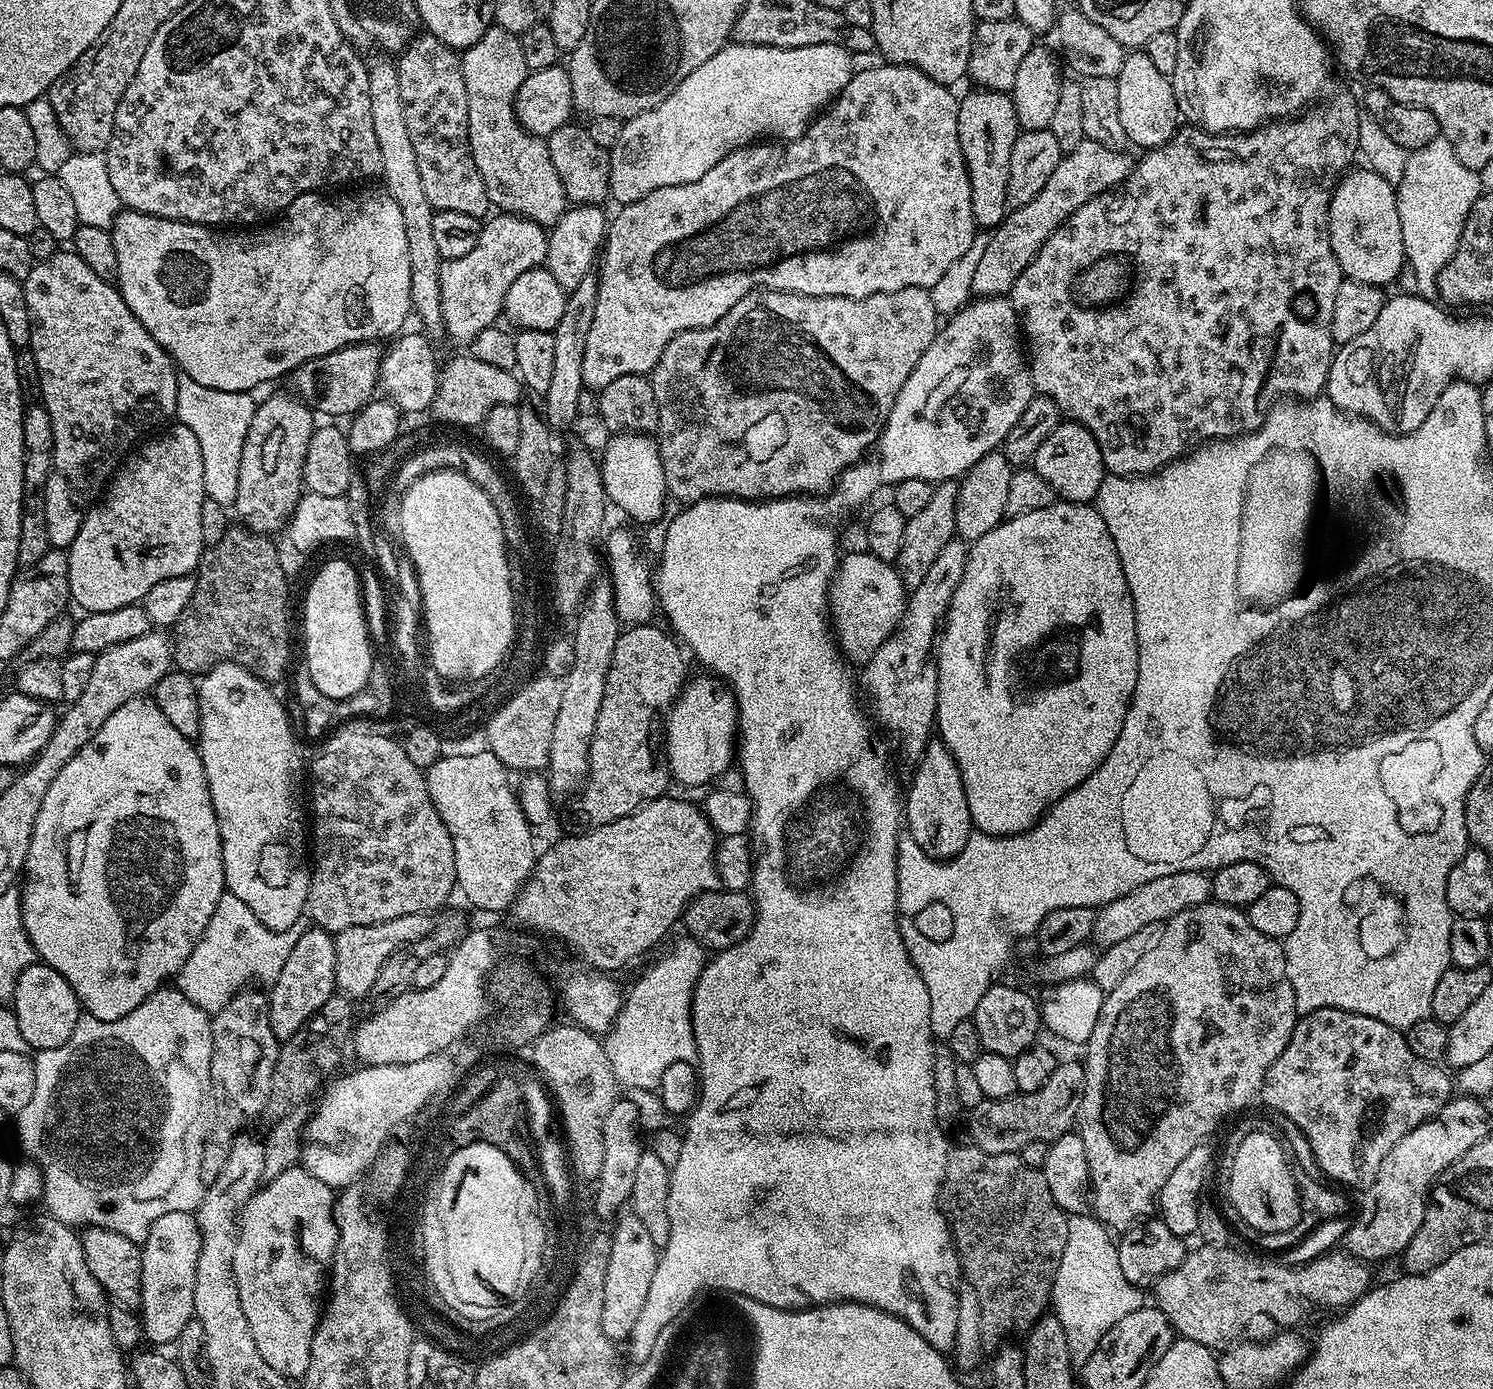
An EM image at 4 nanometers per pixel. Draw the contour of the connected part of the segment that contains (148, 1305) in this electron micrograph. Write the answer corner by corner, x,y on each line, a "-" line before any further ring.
190,1212
162,1214
150,1226
150,1234
144,1239
142,1251
142,1290
138,1315
142,1336
149,1345
171,1345
182,1334
182,1326
194,1318
194,1270
198,1262
198,1250
202,1238
195,1215

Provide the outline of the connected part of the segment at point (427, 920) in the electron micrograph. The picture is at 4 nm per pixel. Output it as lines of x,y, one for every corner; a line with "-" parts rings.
429,913
402,914
402,918
394,918
390,922
378,922
370,926
350,926
350,930
342,930
334,936
334,974
336,987
349,998
367,997
374,986
374,978
378,978
378,970
382,970
382,962
390,958
406,944
412,944
428,935
434,920

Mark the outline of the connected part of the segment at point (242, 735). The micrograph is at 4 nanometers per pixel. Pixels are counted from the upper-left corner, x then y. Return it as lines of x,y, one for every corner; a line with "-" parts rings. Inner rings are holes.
215,664
213,668
203,673
198,680
198,706
200,707
200,735
198,747
202,766
206,774
206,782
210,790
210,798
214,806
214,814
218,818
220,837
222,838
222,862
224,863
224,886
227,891
238,898
238,902
246,902
250,911
262,926
275,932
284,932
288,928
297,927
301,922
300,915
305,915
308,907
308,882
310,879
310,864
304,861
304,836
306,840
306,808
300,805
300,792
296,789
296,775
300,772
300,756
296,753
296,740
292,737
292,724
288,721
288,712
280,705
280,700
271,692
269,685
259,680
249,668
237,664

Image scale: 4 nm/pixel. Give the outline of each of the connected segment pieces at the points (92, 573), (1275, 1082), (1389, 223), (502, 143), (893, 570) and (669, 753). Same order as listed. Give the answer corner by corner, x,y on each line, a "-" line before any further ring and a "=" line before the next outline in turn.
173,423
164,431
152,438
157,440
141,443
116,469
102,499
88,509
78,538
66,549
70,597
85,613
101,613
139,603
158,582
195,573
204,554
202,502
206,497
202,482
202,449
198,446
198,438
194,438
194,430
182,423
=
1319,1008
1297,1019
1286,1050
1282,1050
1282,1054
1274,1058
1274,1066
1266,1070
1259,1099
1289,1119
1309,1140
1317,1169
1324,1171
1329,1181
1337,1180
1332,1182
1340,1186
1367,1186
1378,1174
1382,1158
1394,1150
1394,1142
1438,1114
1438,1110
1453,1099
1453,1081
1452,1084
1448,1081
1440,1067
1439,1063
1418,1058
1418,1054
1410,1050
1407,1035
1399,1028
1386,1026
1386,1022
1378,1022
1378,1018
1366,1014
=
1367,166
1359,167
1345,171
1340,177
1339,184
1332,191
1332,201
1328,211
1330,246
1334,250
1334,258
1338,258
1341,273
1347,279
1388,286
1388,283
1406,268
1402,246
1402,226
1398,222
1396,190
1390,182
1386,182
1386,178
1382,178
1382,174
1374,174
=
499,26
488,28
486,34
482,34
478,42
474,42
474,46
463,49
460,69
466,82
470,150
474,166
478,166
478,174
482,174
489,205
496,207
497,204
501,213
524,216
536,224
556,224
558,218
562,218
562,214
570,207
566,190
562,190
562,178
558,178
558,170
554,170
554,162
550,162
547,139
527,132
516,117
516,91
520,89
529,73
526,58
522,58
522,42
519,35
=
867,550
852,552
839,561
838,571
828,589
828,606
834,639
841,653
853,665
867,665
878,646
895,634
904,618
909,595
895,563
878,558
=
712,674
696,676
685,683
675,704
666,716
666,759
671,779
688,788
699,784
708,784
716,780
728,767
733,767
734,757
738,752
738,713
736,710
736,693
725,681

